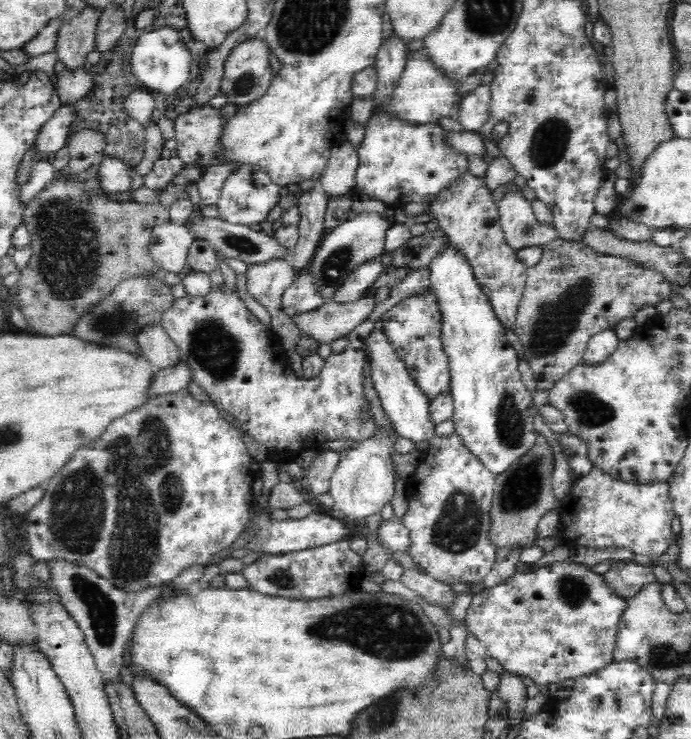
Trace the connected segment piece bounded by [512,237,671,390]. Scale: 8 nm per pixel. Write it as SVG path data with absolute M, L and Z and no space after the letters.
M558 237L554 240L548 241L542 246L542 256L540 262L527 270L528 278L526 286L523 292L522 300L519 302L517 308L517 316L514 320L513 330L522 343L524 349L524 358L528 361L533 370L533 376L536 380L538 389L546 390L550 389L560 378L564 372L572 366L576 367L583 360L585 351L587 350L588 342L592 336L595 336L598 332L605 329L614 329L618 322L625 319L632 319L636 315L636 312L644 305L656 306L659 302L669 298L671 289L669 287L669 281L667 281L663 274L655 269L644 268L641 265L630 263L620 257L606 256L598 253L594 253L588 247L584 246L584 243L580 241L566 240L562 237Z

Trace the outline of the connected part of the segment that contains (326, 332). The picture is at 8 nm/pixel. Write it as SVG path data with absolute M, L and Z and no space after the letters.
M371 290L358 300L346 300L344 303L331 299L320 308L300 314L293 320L302 333L310 335L319 345L330 345L368 319L377 305L375 293Z

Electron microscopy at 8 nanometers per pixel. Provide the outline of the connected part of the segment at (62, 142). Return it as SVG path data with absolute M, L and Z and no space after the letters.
M64 106L48 122L44 123L33 144L36 153L46 158L50 152L56 153L67 145L65 137L69 132L70 116L72 113L69 108Z

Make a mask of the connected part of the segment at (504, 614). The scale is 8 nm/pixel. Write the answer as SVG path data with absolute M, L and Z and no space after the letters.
M572 557L558 561L544 564L535 570L528 569L528 572L515 572L510 578L503 583L494 587L481 590L474 599L472 599L470 608L468 609L467 623L469 632L472 633L486 649L486 652L494 660L498 660L502 664L504 670L509 670L514 674L520 676L528 676L532 678L533 682L538 684L552 684L559 681L566 680L566 678L578 678L579 676L588 676L592 672L599 671L601 668L607 667L608 664L614 662L614 649L616 648L618 627L620 621L623 619L624 611L628 608L628 598L620 596L615 592L615 588L611 587L611 581L607 580L607 573L599 574L592 570L592 566L586 566L573 561Z

